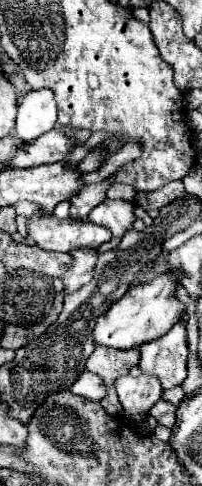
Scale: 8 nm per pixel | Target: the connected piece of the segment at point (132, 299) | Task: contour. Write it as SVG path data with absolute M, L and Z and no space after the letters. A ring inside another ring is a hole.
M167 272L145 284L131 286L121 300L113 302L111 308L103 316L97 318L95 328L93 328L95 344L105 346L105 348L115 348L115 350L131 350L167 334L169 328L185 312L185 306L175 298L177 282L179 282L179 276L173 272Z

